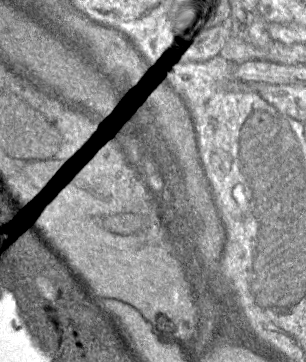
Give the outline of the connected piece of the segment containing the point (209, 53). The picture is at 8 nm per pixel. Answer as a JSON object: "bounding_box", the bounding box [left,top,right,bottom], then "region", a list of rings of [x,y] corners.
{"bounding_box":[173,23,230,65],"region":[[[219,23],[208,30],[180,39],[173,50],[173,58],[182,65],[209,61],[220,54],[230,36],[229,23]]]}

